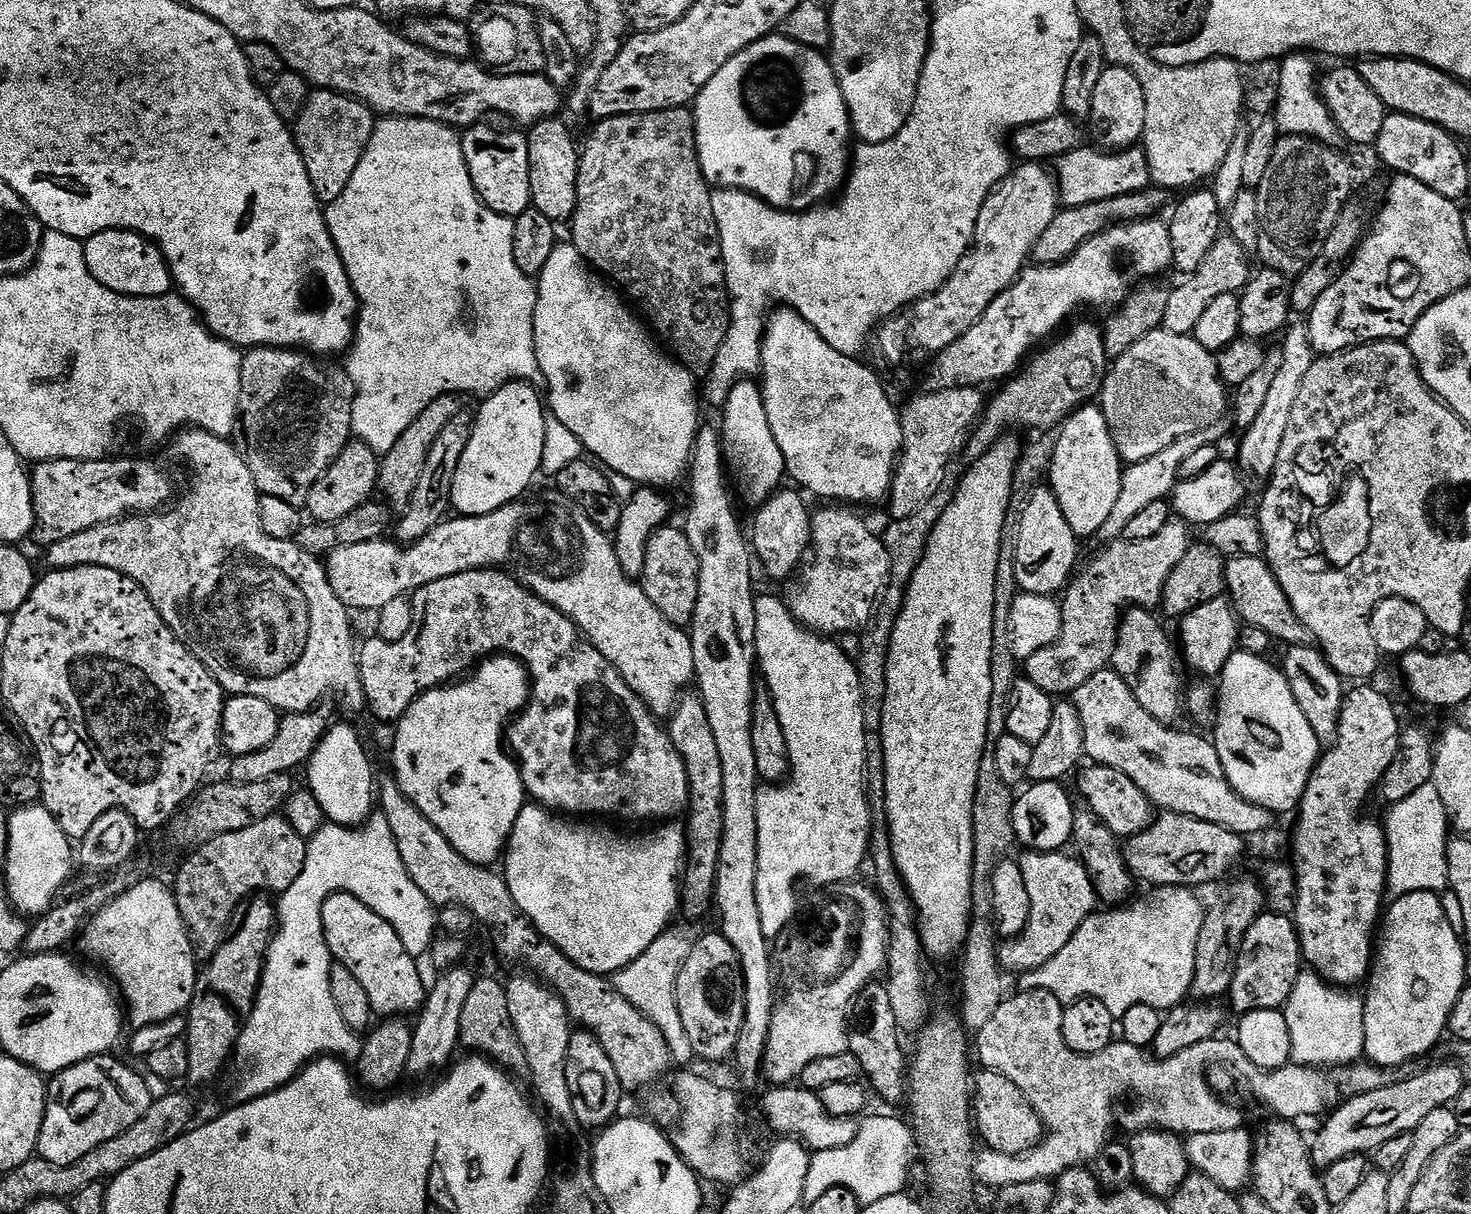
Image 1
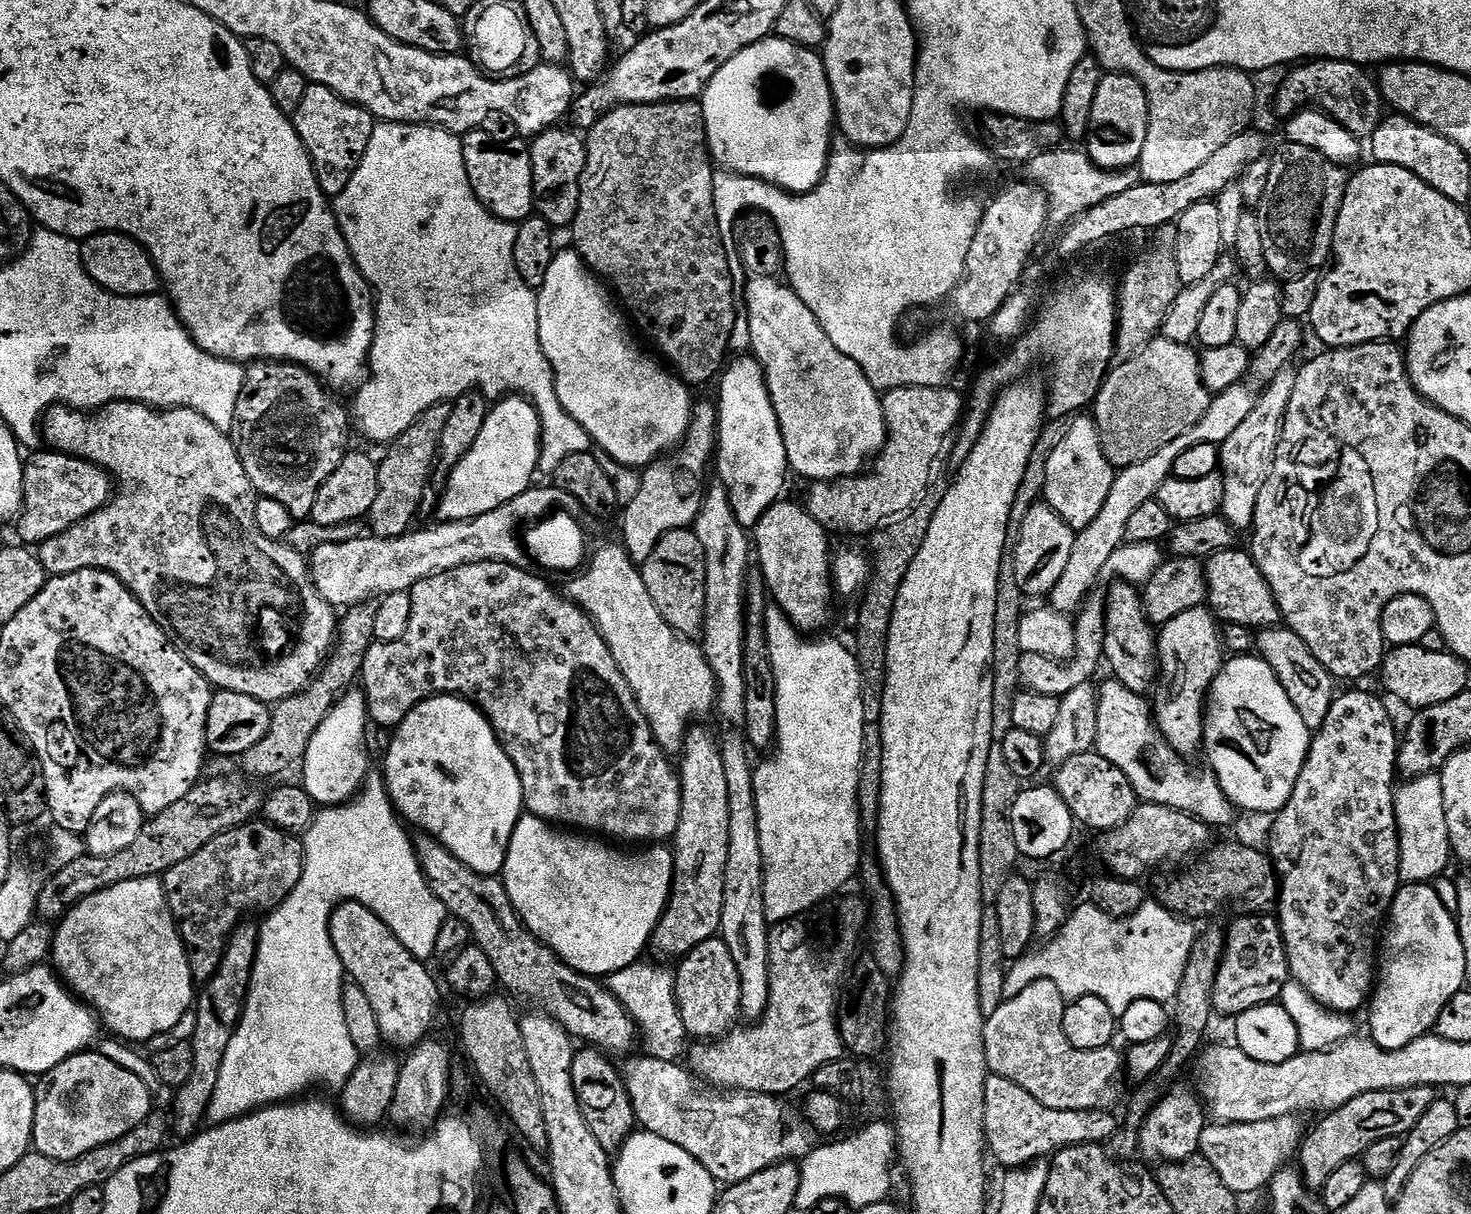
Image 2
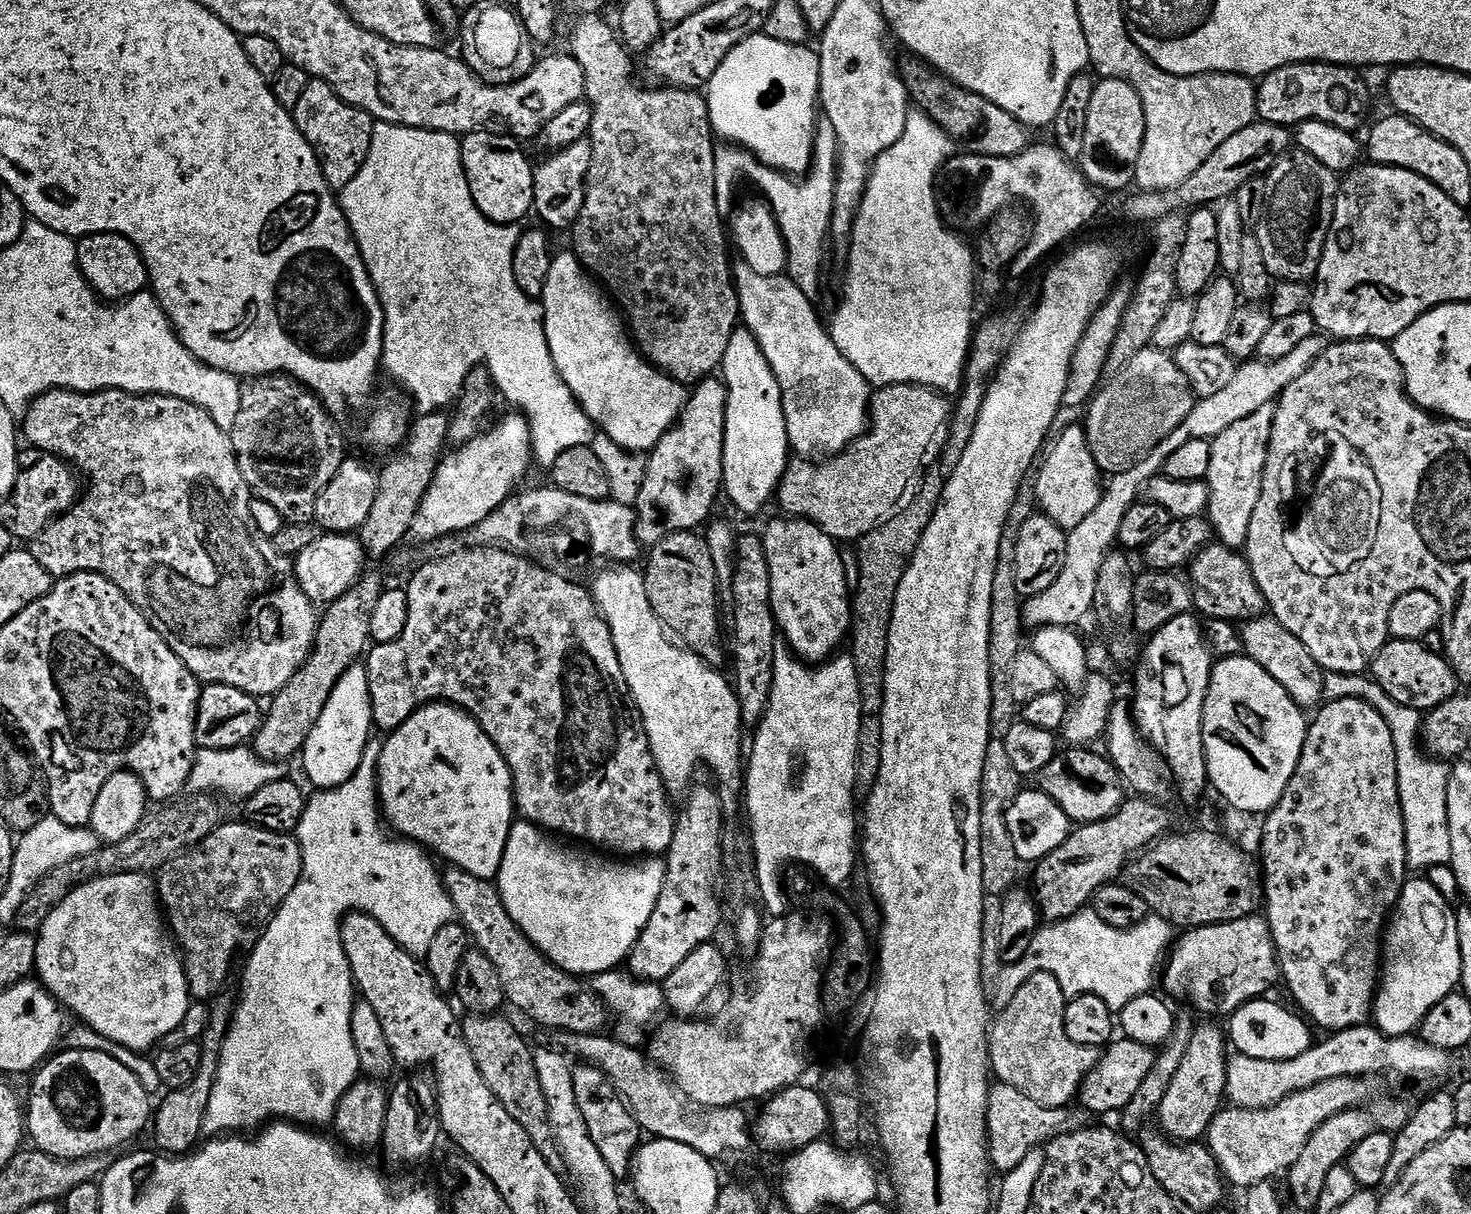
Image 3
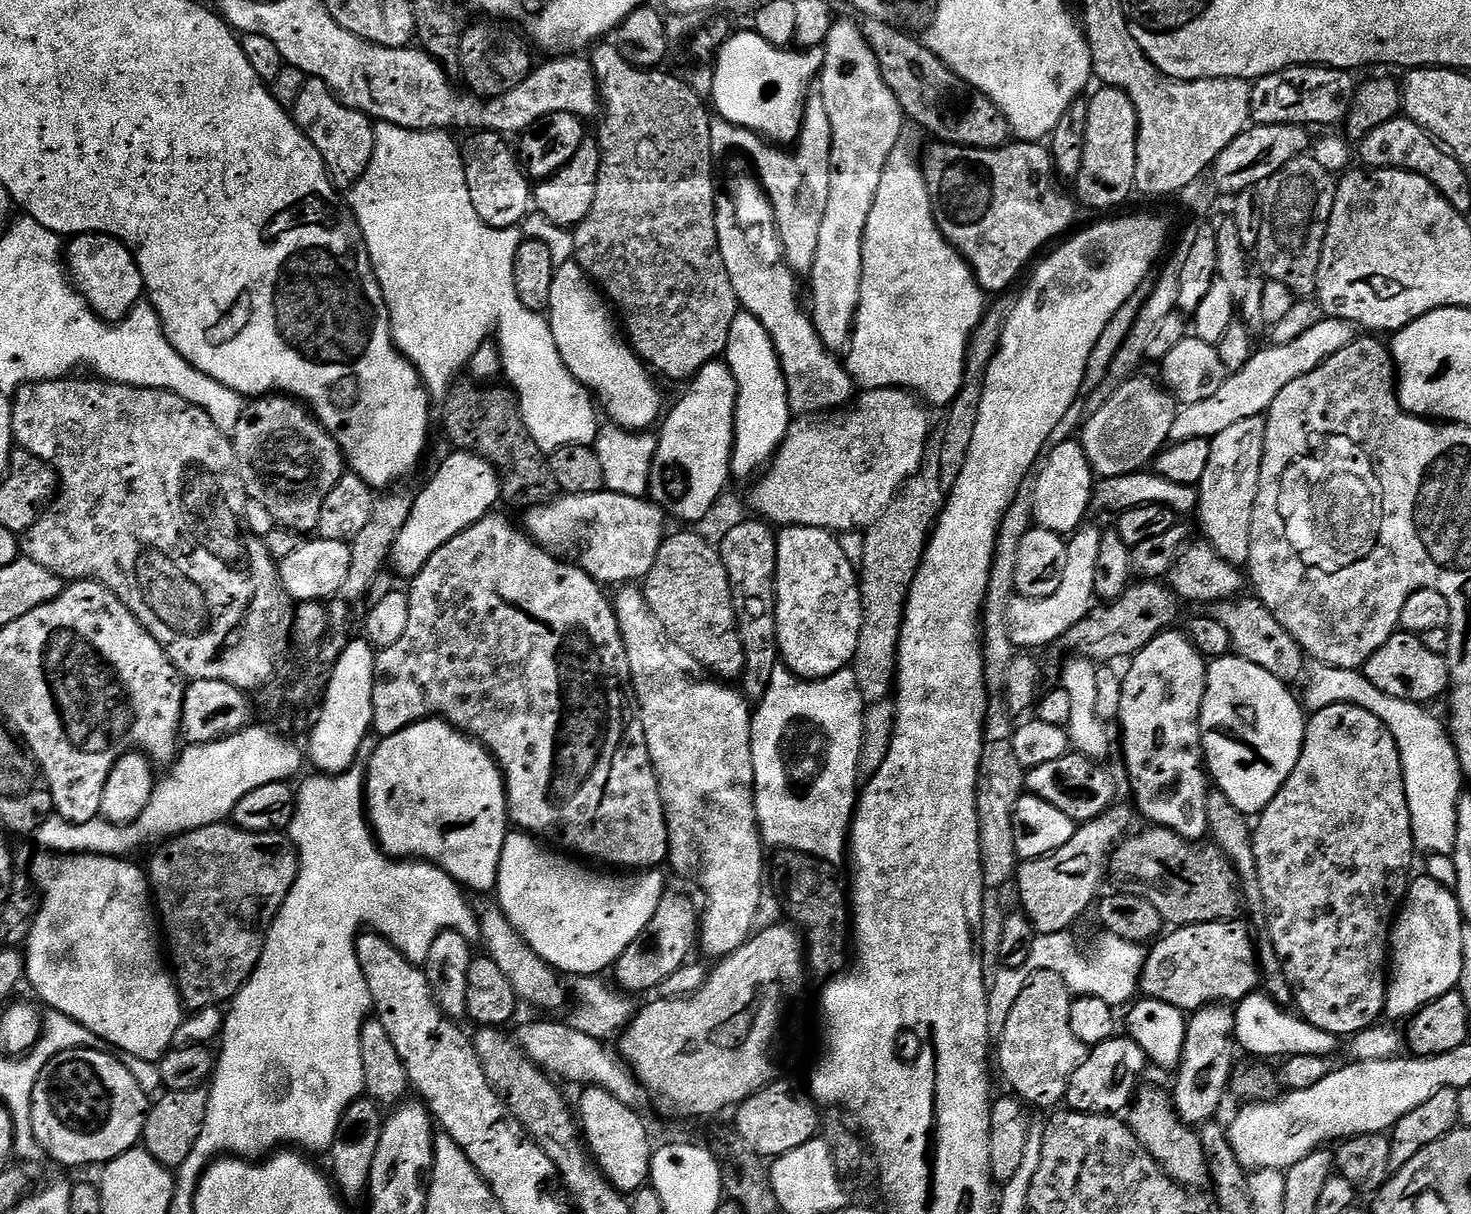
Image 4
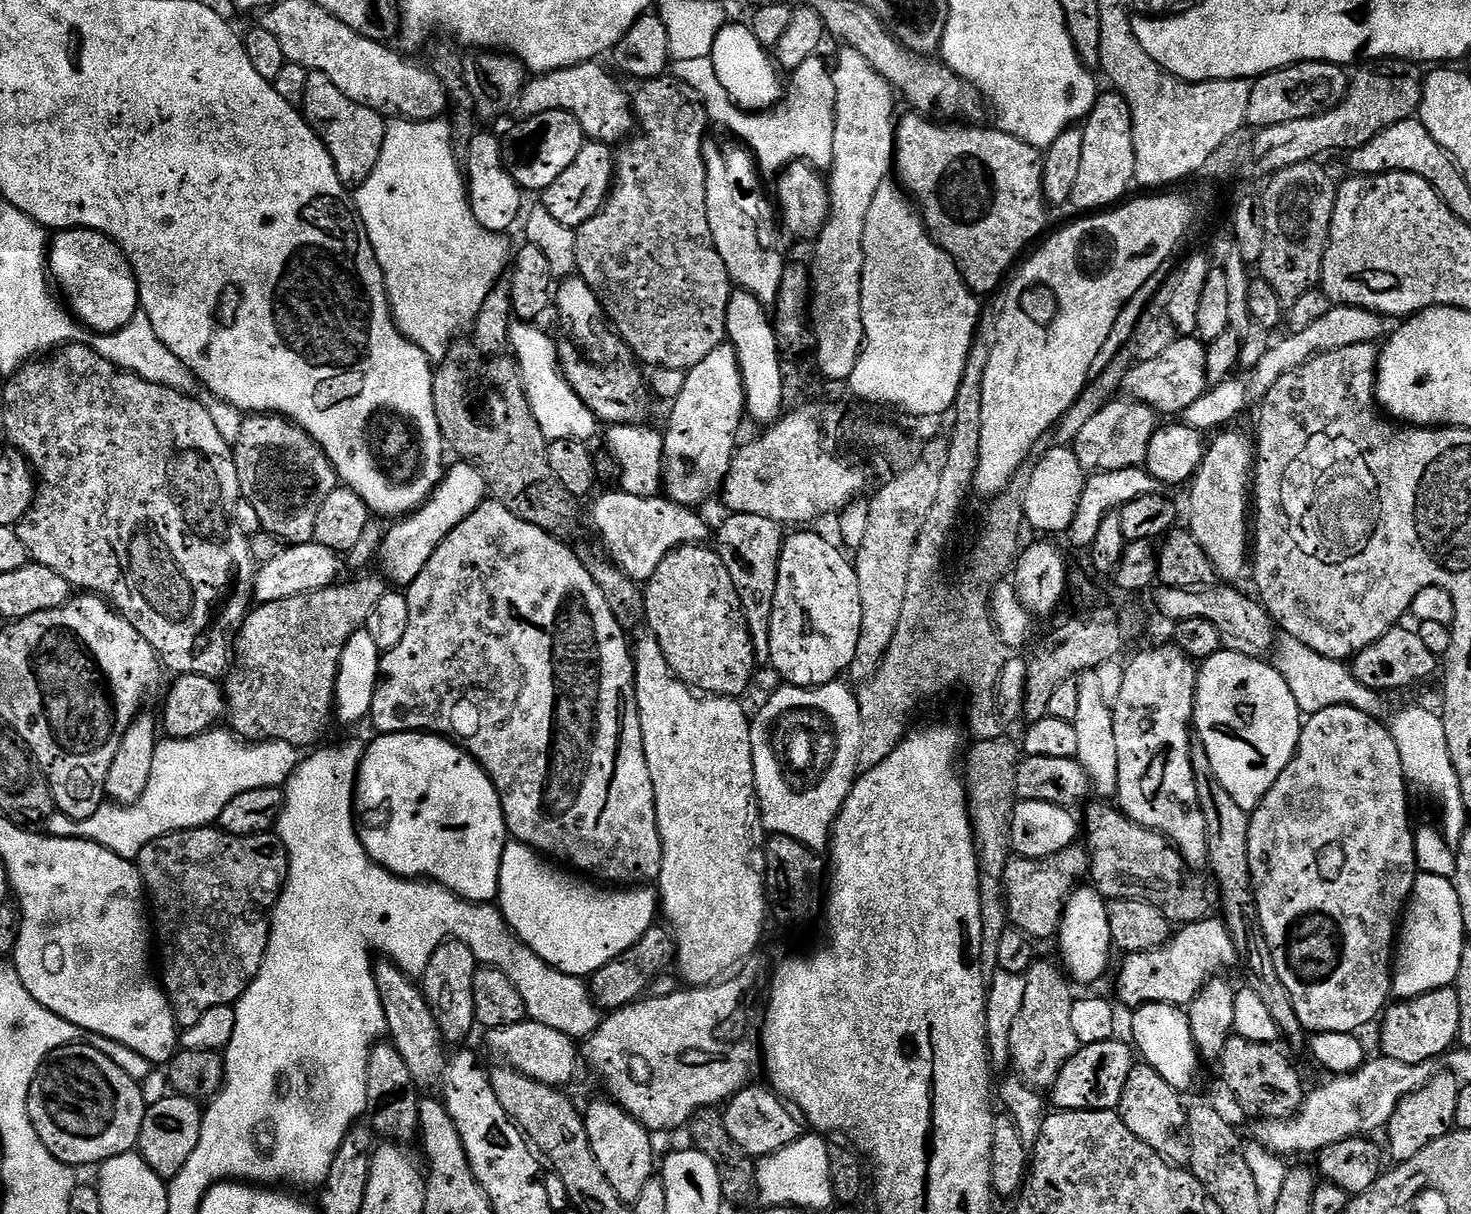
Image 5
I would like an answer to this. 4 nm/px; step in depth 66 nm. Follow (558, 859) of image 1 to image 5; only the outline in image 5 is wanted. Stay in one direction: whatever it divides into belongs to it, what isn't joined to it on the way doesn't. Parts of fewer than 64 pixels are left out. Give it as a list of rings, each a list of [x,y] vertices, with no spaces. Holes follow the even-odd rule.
[[[509,842],[504,846],[502,854],[502,866],[500,867],[500,891],[498,893],[498,907],[504,914],[504,921],[508,923],[508,927],[512,929],[517,940],[521,940],[530,950],[534,950],[534,954],[538,954],[538,958],[542,958],[552,968],[557,968],[560,972],[565,972],[567,976],[578,976],[581,978],[590,978],[598,970],[602,970],[602,966],[606,966],[606,962],[610,962],[614,958],[618,958],[618,954],[622,954],[626,950],[630,950],[630,946],[638,943],[644,935],[647,934],[649,928],[653,927],[655,916],[658,916],[658,896],[655,891],[651,892],[648,886],[597,886],[595,883],[589,882],[587,879],[581,878],[579,875],[573,874],[571,871],[565,870],[563,867],[557,866],[555,863],[549,862],[541,853],[535,852],[533,848],[526,844],[517,844]]]

